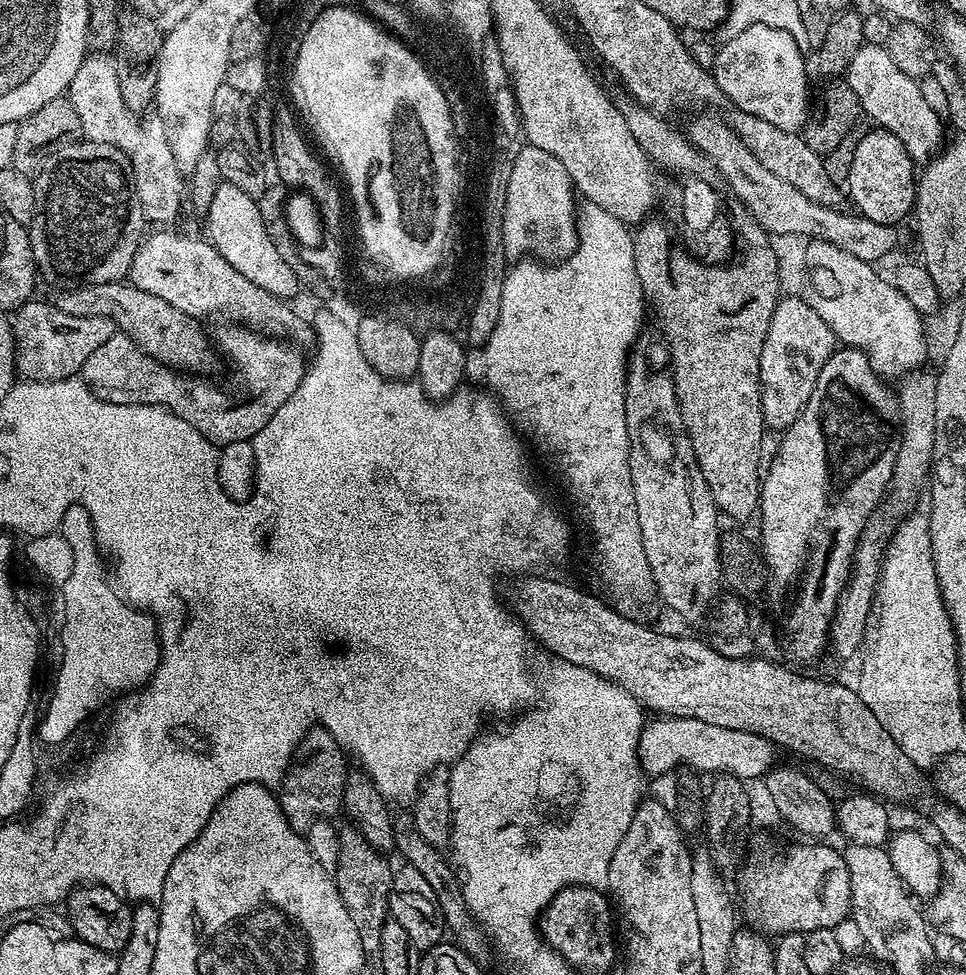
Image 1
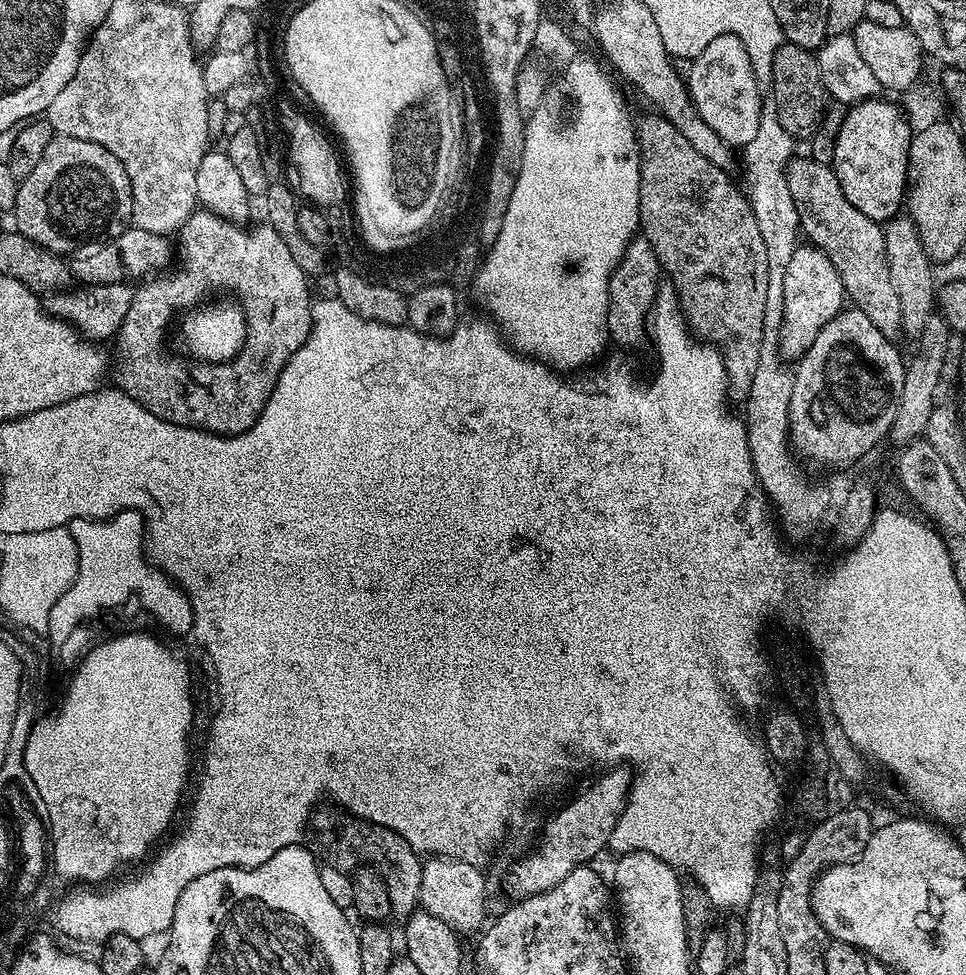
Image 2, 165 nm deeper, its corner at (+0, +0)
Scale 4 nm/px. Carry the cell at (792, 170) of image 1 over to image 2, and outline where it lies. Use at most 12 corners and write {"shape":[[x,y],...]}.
{"shape":[[829,165],[785,174],[799,231],[847,299],[889,338],[900,303],[883,227],[850,206]]}

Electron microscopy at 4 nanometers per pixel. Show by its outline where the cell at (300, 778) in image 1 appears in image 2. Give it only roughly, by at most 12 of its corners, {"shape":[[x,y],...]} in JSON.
{"shape":[[343,810],[313,811],[317,859],[379,874],[392,916],[420,903],[422,860],[386,826]]}

